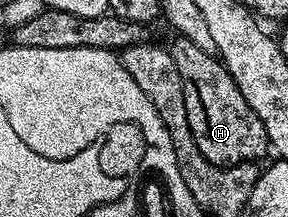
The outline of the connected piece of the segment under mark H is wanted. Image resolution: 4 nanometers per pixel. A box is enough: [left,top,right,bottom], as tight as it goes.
[169,35,268,165]

